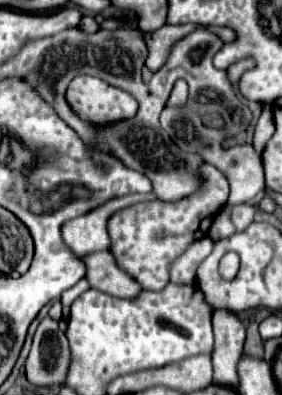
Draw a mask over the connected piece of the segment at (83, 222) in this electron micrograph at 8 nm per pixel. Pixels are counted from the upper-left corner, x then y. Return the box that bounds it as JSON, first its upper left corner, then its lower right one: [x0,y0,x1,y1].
[64,194,152,256]

